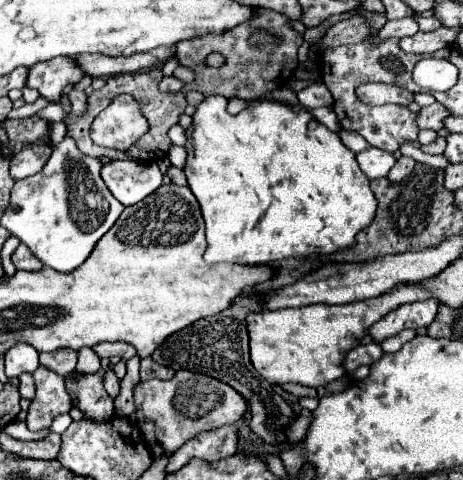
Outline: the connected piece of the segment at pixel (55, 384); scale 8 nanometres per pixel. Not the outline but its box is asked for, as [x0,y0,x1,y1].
[28,368,72,432]

